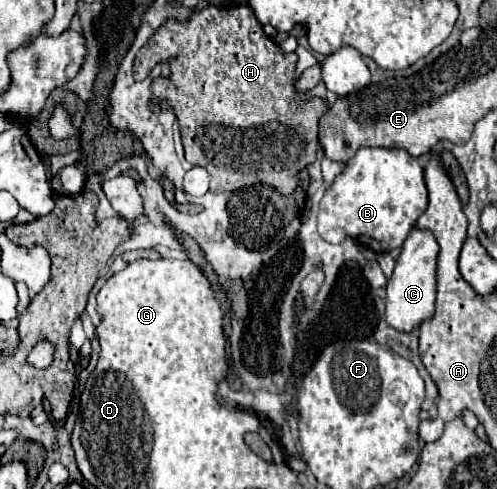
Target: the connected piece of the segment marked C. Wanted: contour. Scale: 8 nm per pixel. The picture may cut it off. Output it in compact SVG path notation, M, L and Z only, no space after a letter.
M411 227L407 239L401 245L401 255L397 259L393 277L387 283L387 323L397 331L415 331L425 319L433 315L435 309L435 271L437 271L439 245L431 231Z

